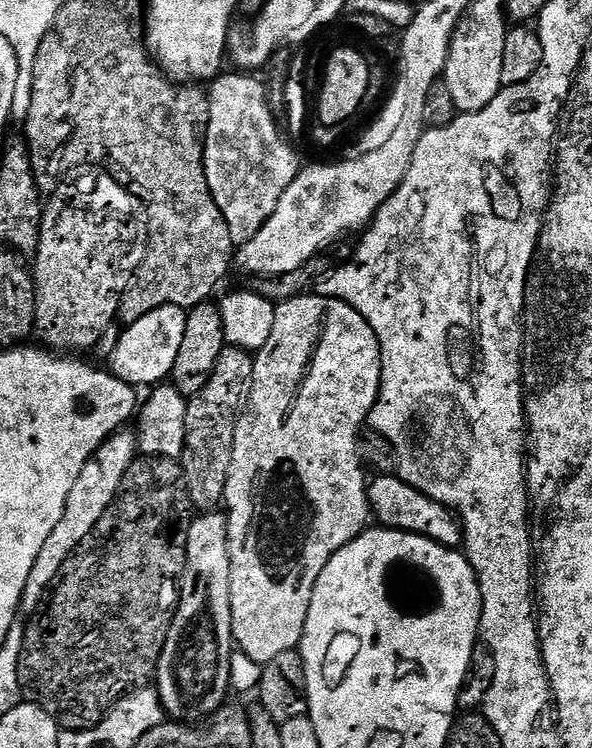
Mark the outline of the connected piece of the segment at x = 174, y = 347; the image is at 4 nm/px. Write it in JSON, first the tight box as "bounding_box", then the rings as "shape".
{"bounding_box":[110,304,187,386],"shape":[[[163,304],[161,308],[155,308],[149,312],[137,315],[120,334],[120,341],[110,357],[110,371],[113,376],[117,376],[122,382],[133,386],[148,384],[156,386],[161,382],[167,381],[174,370],[174,362],[178,362],[178,350],[182,347],[182,334],[186,334],[187,311],[173,304]]]}

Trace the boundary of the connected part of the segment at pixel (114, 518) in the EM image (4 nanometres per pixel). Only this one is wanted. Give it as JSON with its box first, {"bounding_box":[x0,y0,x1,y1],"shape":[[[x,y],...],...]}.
{"bounding_box":[18,455,194,732],"shape":[[[141,455],[130,466],[130,470],[126,470],[126,474],[122,478],[120,493],[116,495],[116,501],[106,510],[106,514],[102,514],[98,526],[94,526],[94,530],[90,530],[90,534],[86,534],[84,541],[72,551],[71,558],[64,563],[64,569],[61,570],[51,589],[50,599],[47,601],[48,609],[46,609],[46,604],[43,611],[35,617],[37,620],[32,625],[29,623],[24,629],[24,652],[20,655],[20,665],[18,666],[21,693],[31,703],[46,710],[46,714],[53,716],[61,729],[68,732],[85,732],[88,728],[99,724],[123,696],[129,696],[131,692],[139,688],[149,687],[155,681],[156,667],[162,658],[168,631],[172,620],[176,617],[176,610],[180,603],[180,581],[188,557],[188,535],[193,519],[194,505],[190,498],[188,483],[184,477],[183,463],[170,456]]]}

